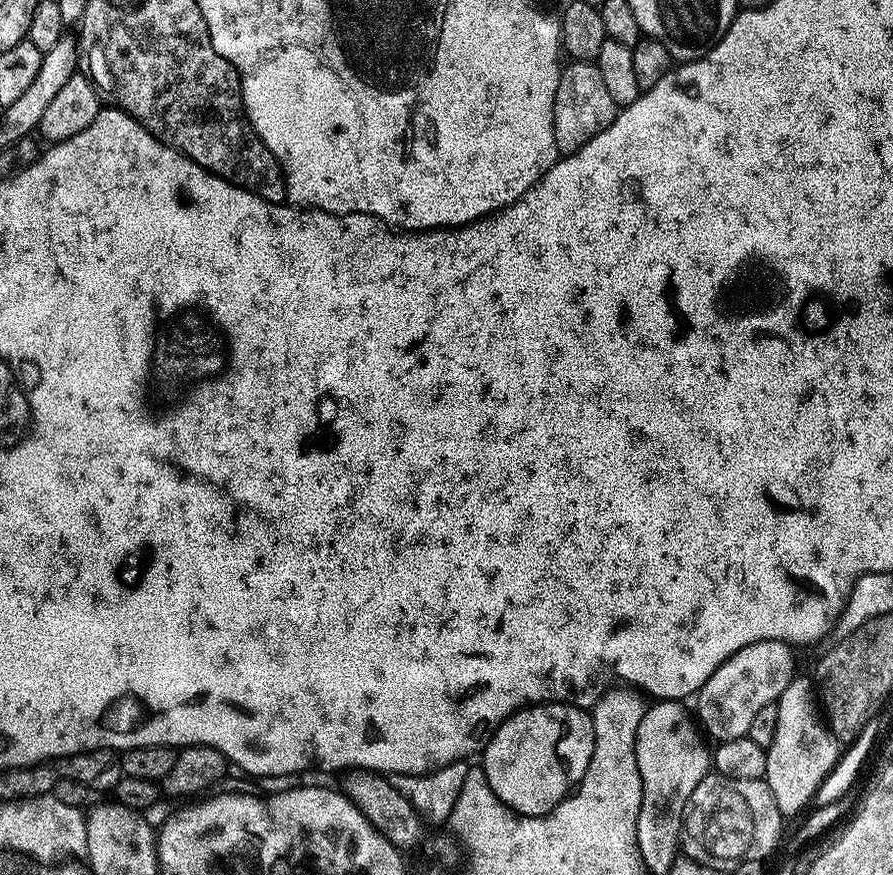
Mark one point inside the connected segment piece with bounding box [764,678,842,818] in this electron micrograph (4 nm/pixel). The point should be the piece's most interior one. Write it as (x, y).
(804, 749)

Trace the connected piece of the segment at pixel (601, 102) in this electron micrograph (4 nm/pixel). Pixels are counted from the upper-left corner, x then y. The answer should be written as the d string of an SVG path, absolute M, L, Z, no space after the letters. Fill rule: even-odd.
M572 62L561 71L558 90L554 94L554 138L561 154L579 152L590 138L606 130L616 118L618 106L592 62Z

